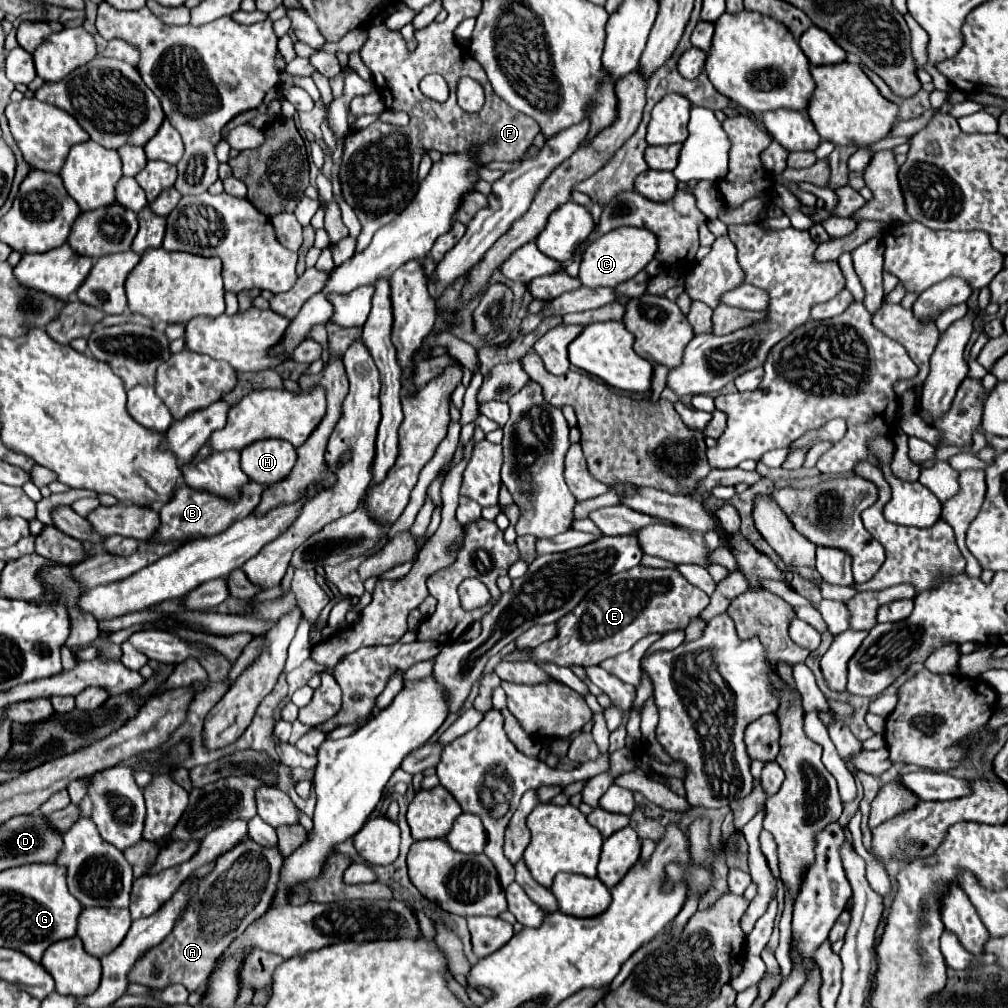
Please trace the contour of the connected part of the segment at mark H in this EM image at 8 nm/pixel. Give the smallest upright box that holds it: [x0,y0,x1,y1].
[241,439,297,487]

